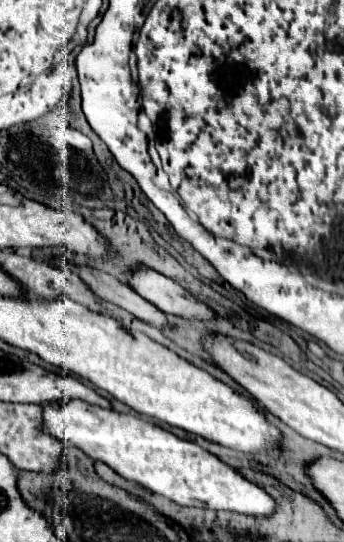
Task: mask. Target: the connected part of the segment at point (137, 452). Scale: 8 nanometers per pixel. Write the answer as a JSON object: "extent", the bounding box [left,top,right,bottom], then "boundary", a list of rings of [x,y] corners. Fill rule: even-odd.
{"extent":[44,399,278,517],"boundary":[[[72,399],[72,401],[58,401],[58,403],[44,405],[44,425],[46,425],[46,431],[50,435],[54,435],[56,439],[60,439],[60,441],[68,439],[70,445],[82,449],[86,455],[90,455],[96,461],[104,461],[108,467],[112,467],[124,479],[134,481],[134,483],[150,489],[152,493],[158,493],[178,505],[202,507],[202,509],[214,509],[214,511],[234,511],[234,513],[252,515],[252,517],[270,517],[278,511],[278,505],[262,487],[244,479],[236,469],[222,463],[216,455],[198,447],[196,443],[178,439],[170,431],[164,431],[144,419],[138,419],[132,415],[122,415],[118,411],[106,411],[100,407],[82,403],[78,399]]]}

